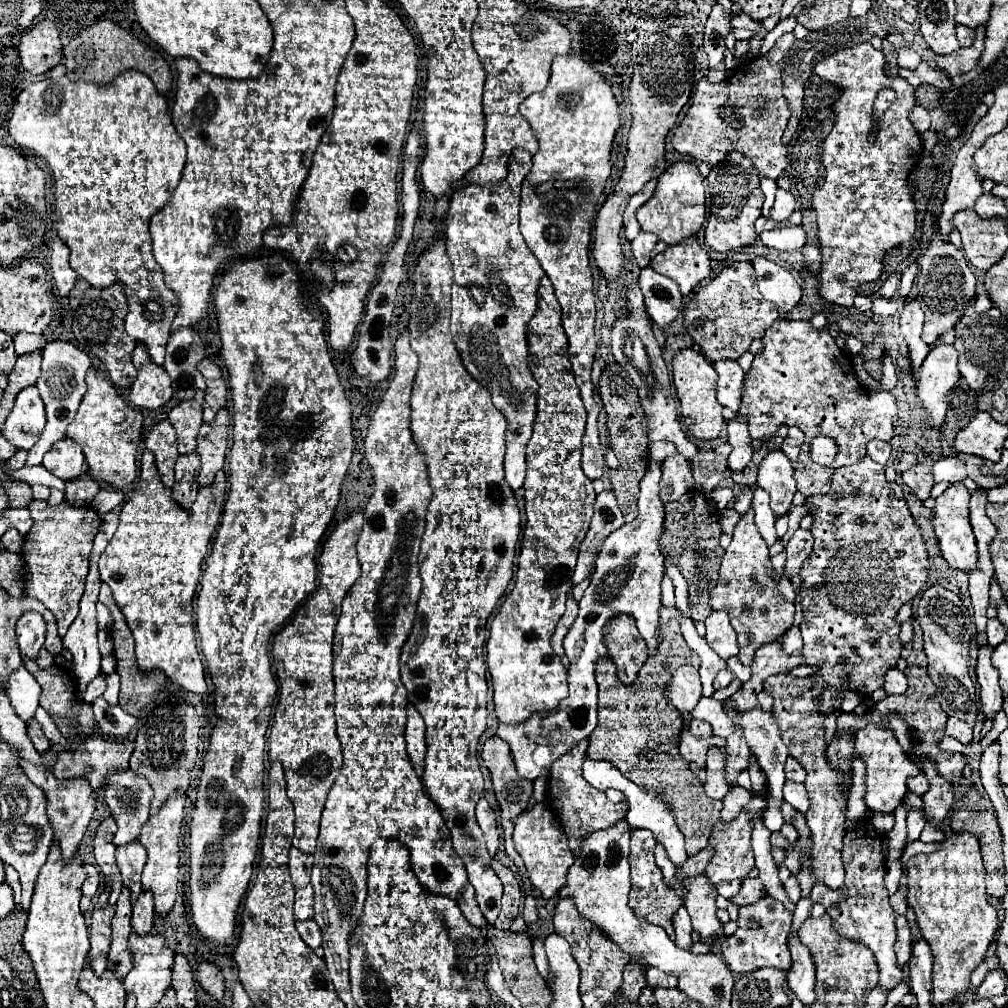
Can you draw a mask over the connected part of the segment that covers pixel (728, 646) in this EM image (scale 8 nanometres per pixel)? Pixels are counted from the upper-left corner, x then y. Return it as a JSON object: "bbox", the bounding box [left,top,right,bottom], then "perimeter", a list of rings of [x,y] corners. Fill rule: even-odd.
{"bbox":[705,610,739,658],"perimeter":[[[723,610],[711,612],[711,616],[705,620],[707,626],[707,642],[709,646],[721,656],[721,658],[731,658],[739,654],[739,644],[737,644],[737,636],[735,630],[729,624],[729,616]]]}

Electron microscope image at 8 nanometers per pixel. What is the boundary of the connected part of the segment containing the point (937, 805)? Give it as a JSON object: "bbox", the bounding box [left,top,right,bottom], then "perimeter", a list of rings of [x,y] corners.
{"bbox":[923,758,955,826],"perimeter":[[[929,758],[923,760],[923,772],[931,782],[929,792],[923,796],[923,810],[927,812],[927,822],[939,826],[943,822],[943,818],[947,816],[951,804],[953,804],[955,788],[949,780],[939,776],[935,762]]]}

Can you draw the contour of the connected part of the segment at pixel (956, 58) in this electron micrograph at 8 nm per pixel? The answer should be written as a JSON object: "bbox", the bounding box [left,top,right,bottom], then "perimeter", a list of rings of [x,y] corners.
{"bbox":[935,26,985,78],"perimeter":[[[985,26],[977,28],[977,38],[973,42],[971,48],[959,48],[953,54],[945,54],[945,56],[935,56],[935,66],[945,72],[949,78],[955,78],[959,74],[965,74],[969,70],[973,70],[981,58],[983,52],[983,36],[985,34]]]}

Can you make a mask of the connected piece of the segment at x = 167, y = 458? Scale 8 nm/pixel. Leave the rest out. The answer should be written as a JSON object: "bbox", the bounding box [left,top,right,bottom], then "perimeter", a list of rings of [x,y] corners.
{"bbox":[145,420,179,488],"perimeter":[[[163,420],[157,426],[153,426],[153,430],[145,438],[145,446],[147,450],[155,454],[157,470],[161,474],[163,484],[171,488],[173,486],[173,466],[175,466],[179,452],[177,452],[177,434],[175,434],[175,428],[169,424],[169,420]]]}

